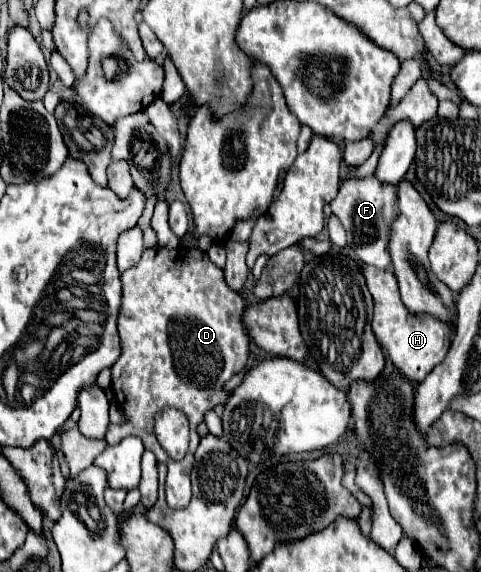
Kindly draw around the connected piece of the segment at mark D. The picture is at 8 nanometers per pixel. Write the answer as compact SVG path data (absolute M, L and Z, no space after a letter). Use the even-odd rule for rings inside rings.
M160 246L148 248L142 254L138 266L122 274L122 306L118 316L122 354L110 370L112 370L112 390L116 400L120 400L118 408L124 412L126 422L120 426L110 424L106 442L118 444L126 436L138 436L142 438L146 450L154 452L158 462L168 464L168 476L170 474L178 476L178 470L182 470L184 474L186 468L192 468L194 450L200 442L200 436L196 432L198 424L204 420L204 414L208 410L216 408L218 404L226 404L228 392L224 384L236 372L242 370L248 358L250 338L242 324L244 310L246 310L244 298L226 286L224 274L208 260L206 252L198 250L194 256L190 250L184 248L176 248L176 250L168 250ZM166 406L182 408L182 412L190 420L190 446L180 462L168 462L168 454L164 452L164 448L160 446L160 442L152 432L154 414Z

